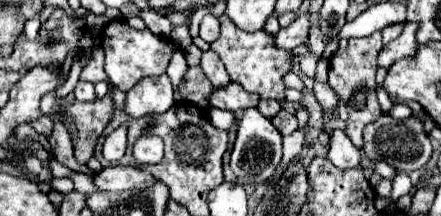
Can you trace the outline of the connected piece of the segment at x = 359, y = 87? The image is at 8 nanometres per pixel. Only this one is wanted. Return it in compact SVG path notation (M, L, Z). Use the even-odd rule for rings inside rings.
M375 31L371 37L361 37L361 39L355 39L355 37L353 37L353 39L349 39L347 49L341 49L341 51L337 51L337 53L331 57L331 65L329 65L329 85L337 91L337 95L341 95L345 103L351 103L351 101L357 97L357 109L348 106L349 116L346 120L347 130L345 133L358 149L361 149L364 144L363 130L365 129L365 125L371 123L371 121L375 121L375 119L379 119L379 117L383 115L383 111L381 111L381 107L379 107L379 103L377 103L377 99L375 99L375 85L377 85L377 83L375 83L375 71L377 71L375 59L377 59L377 53L381 51L381 47L383 47L383 41L381 41L381 33L379 33L379 31ZM354 119L361 120L361 126L348 126L348 120Z

